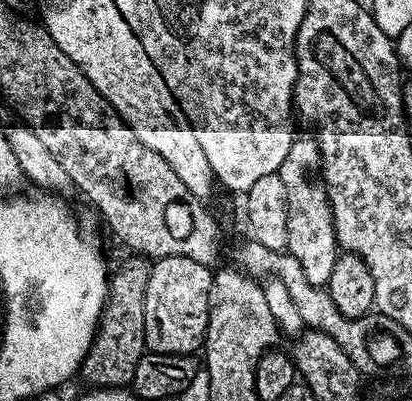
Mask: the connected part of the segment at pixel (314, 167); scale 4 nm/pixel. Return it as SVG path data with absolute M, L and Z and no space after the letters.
M295 137L277 174L284 184L284 193L288 196L288 244L285 253L296 256L297 263L304 270L304 276L308 276L312 285L325 287L328 276L332 276L332 267L336 264L340 247L336 240L326 179L322 177L322 153L317 137Z

